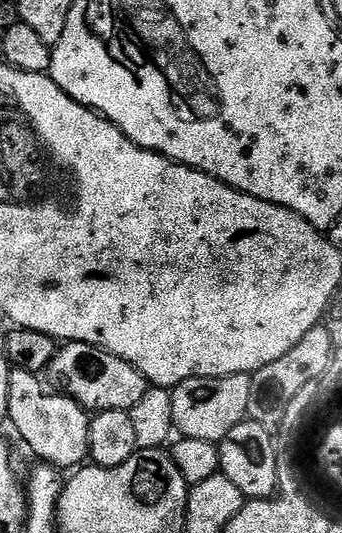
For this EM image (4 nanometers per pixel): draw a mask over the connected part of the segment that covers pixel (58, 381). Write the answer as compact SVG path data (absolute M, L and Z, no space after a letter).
M72 341L56 348L55 357L45 370L45 377L51 380L50 388L71 397L82 409L104 413L122 409L130 411L145 399L149 383L125 359L117 359L104 349L86 345L80 341Z

